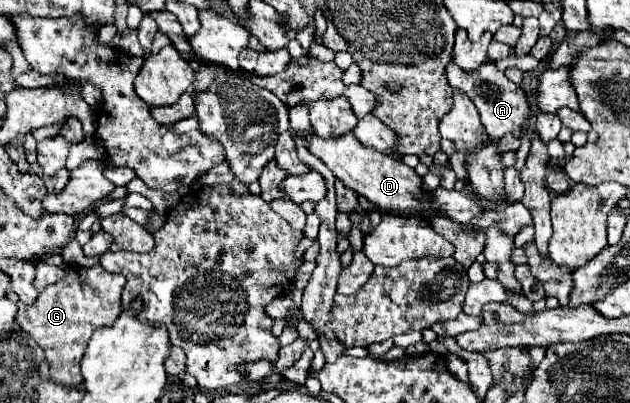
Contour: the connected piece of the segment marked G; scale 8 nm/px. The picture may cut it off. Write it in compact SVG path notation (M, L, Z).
M54 253L38 261L62 267L64 277L58 283L48 285L40 293L34 305L18 303L16 323L20 325L24 333L28 333L44 349L44 357L50 365L50 379L64 387L80 387L84 381L80 373L80 359L86 351L86 345L92 333L98 327L112 325L122 313L120 295L122 295L126 277L104 271L100 263L94 267L68 265L64 263L60 253Z

